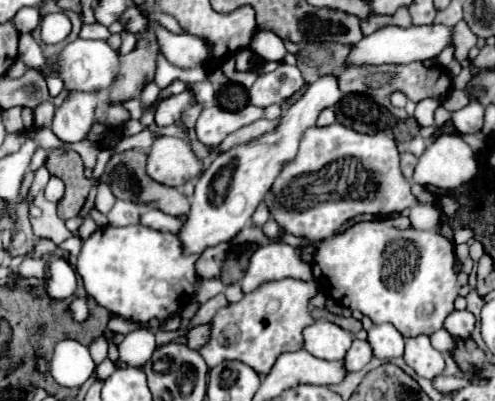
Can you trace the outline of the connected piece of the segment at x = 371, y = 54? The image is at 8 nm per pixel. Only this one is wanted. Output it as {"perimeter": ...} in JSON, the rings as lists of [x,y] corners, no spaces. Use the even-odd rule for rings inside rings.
{"perimeter":[[[423,25],[423,27],[383,27],[369,37],[363,37],[351,51],[349,63],[353,65],[383,65],[383,63],[411,63],[411,61],[431,61],[447,45],[453,45],[453,27],[447,25]]]}

